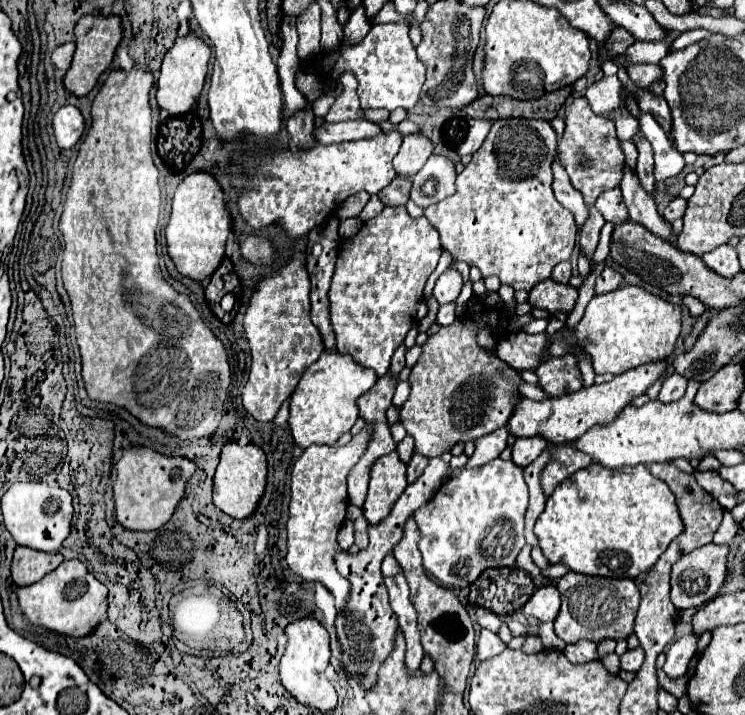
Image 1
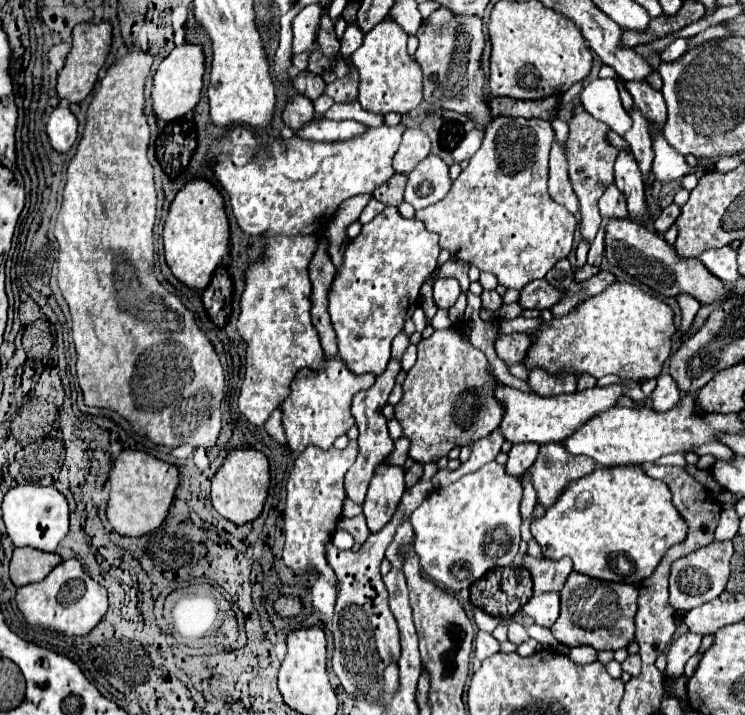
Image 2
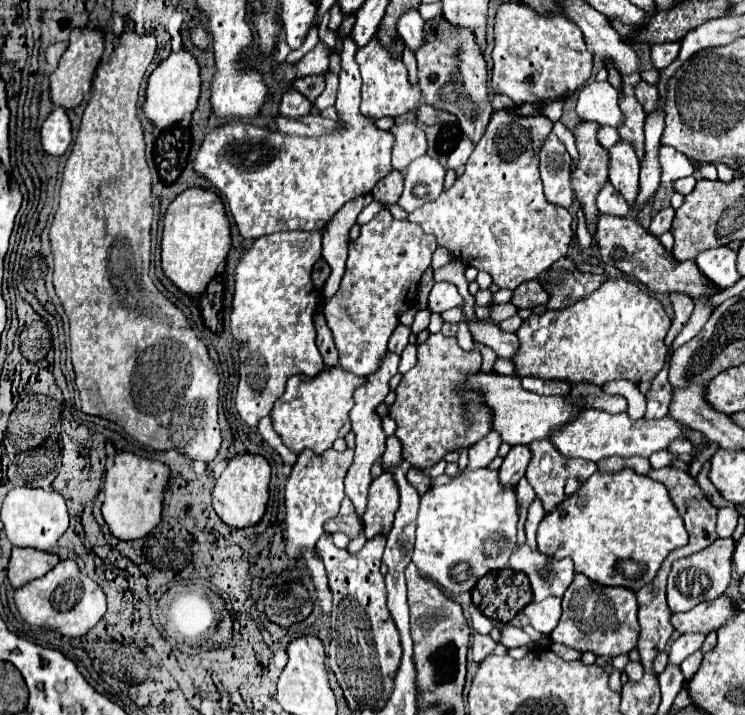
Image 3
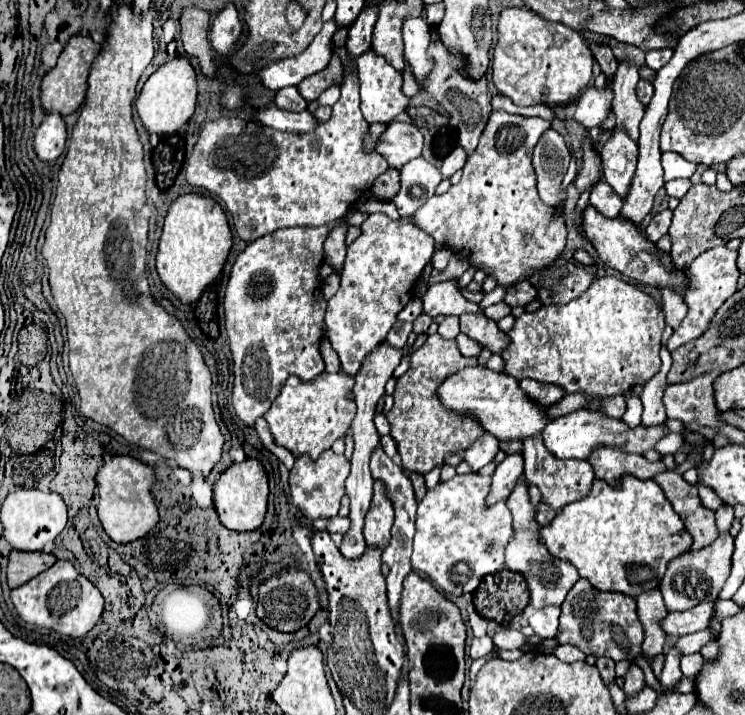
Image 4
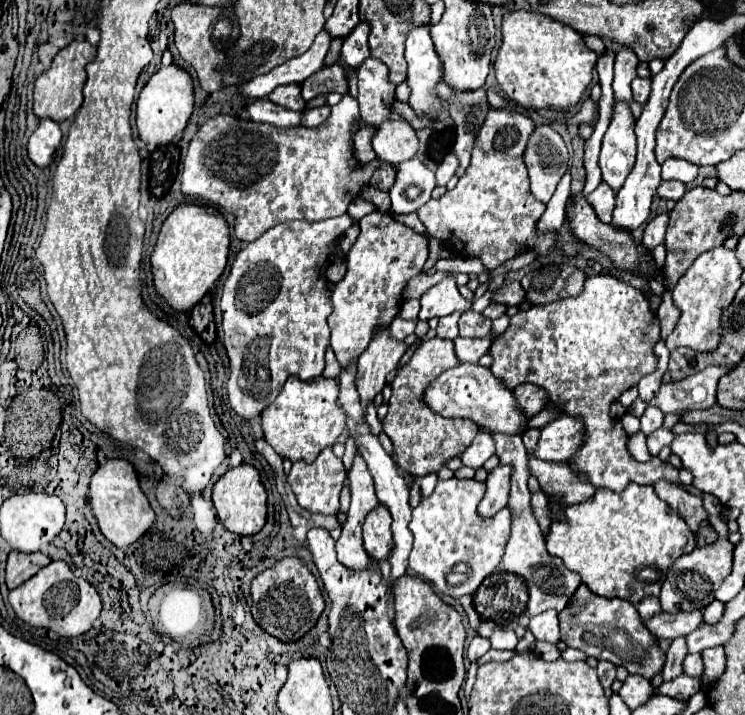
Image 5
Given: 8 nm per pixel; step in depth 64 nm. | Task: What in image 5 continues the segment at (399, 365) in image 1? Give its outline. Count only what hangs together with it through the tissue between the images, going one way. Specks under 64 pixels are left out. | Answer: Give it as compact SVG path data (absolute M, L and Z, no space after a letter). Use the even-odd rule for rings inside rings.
M398 316L398 318L392 322L390 332L392 332L392 336L394 336L396 340L404 340L408 334L414 332L414 328L416 328L416 320L404 320L404 318Z

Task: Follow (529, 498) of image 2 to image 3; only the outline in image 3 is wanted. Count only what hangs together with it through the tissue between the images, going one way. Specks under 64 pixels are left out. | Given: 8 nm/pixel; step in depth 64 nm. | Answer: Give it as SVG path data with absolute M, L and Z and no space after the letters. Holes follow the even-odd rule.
M525 476L520 479L520 481L516 486L516 494L517 494L518 504L519 504L517 541L519 544L524 544L526 542L524 525L527 519L528 508L536 497L534 489L532 488L532 486L530 486L530 484L528 484L528 481L526 480Z

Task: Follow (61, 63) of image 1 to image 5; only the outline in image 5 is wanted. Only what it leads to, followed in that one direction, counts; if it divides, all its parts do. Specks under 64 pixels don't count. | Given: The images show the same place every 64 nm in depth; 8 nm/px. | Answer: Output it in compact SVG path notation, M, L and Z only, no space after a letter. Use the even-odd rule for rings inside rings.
M50 42L38 46L38 60L40 60L40 64L42 64L44 68L48 68L48 66L52 64L52 60L54 60L56 54L58 54L58 48L56 48L54 44L50 44Z

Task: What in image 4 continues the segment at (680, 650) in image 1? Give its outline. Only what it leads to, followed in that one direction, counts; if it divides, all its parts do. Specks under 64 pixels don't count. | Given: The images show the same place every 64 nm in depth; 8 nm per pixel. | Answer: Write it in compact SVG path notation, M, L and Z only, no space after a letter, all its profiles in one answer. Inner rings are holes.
M706 628L706 630L678 638L676 646L682 650L682 654L694 654L694 652L700 652L700 648L706 646L710 640L718 640L718 634L714 634L710 628Z

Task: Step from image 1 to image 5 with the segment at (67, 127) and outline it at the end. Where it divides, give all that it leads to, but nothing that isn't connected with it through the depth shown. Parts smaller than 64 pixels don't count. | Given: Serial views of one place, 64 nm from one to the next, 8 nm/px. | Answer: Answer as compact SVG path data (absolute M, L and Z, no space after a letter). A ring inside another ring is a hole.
M40 120L38 128L32 132L30 140L28 140L28 158L40 166L46 168L52 164L54 154L60 148L60 140L62 140L62 132L60 126L54 120Z

